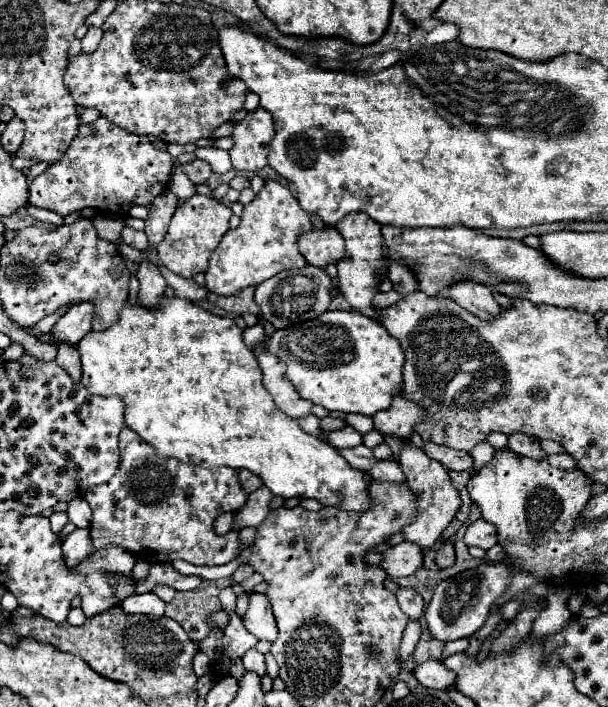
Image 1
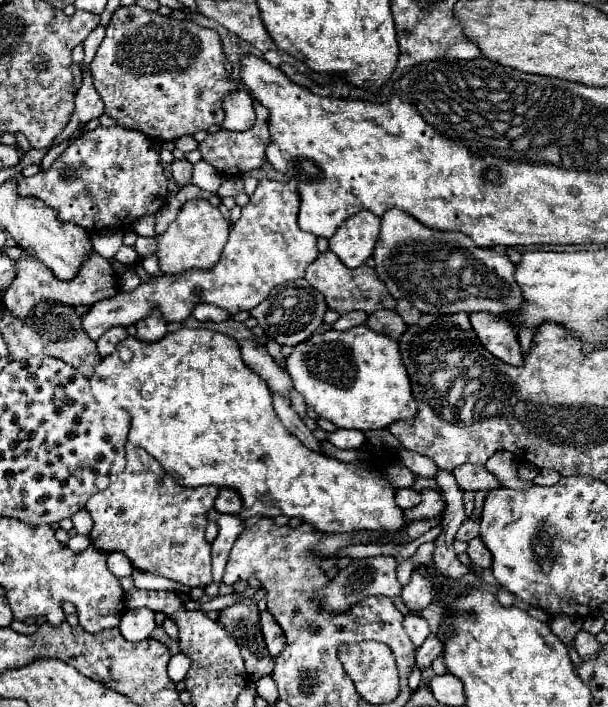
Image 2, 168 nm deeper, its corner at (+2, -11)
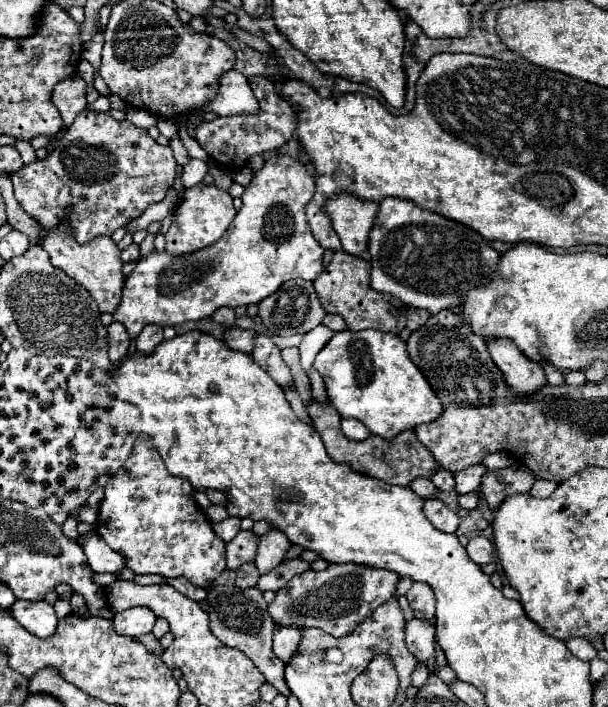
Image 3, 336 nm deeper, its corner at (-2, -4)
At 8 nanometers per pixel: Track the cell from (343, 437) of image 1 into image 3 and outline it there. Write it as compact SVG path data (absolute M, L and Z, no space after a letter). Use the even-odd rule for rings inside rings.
M341 419L341 431L351 441L363 441L371 435L371 431L357 419Z

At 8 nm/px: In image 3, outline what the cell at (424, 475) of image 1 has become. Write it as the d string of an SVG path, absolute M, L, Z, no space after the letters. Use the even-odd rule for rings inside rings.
M413 583L407 599L415 611L417 619L425 619L425 621L433 621L435 617L435 597L433 591L427 583Z

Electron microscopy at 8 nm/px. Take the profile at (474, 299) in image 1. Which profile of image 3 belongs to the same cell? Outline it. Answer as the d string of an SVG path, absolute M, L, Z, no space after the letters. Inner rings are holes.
M507 337L489 339L487 349L495 365L499 365L499 369L503 371L511 393L529 395L537 391L539 385L545 385L543 369L535 361L519 353L521 349L515 345L513 339L507 339Z

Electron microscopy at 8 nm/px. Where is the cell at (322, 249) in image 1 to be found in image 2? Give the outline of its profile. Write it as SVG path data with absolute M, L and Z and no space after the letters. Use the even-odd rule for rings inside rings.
M333 252L319 254L319 258L307 268L305 280L325 296L327 308L335 310L337 314L363 310L369 316L375 310L395 310L395 304L397 304L395 298L387 292L387 286L377 278L371 266L363 264L359 268L347 268Z

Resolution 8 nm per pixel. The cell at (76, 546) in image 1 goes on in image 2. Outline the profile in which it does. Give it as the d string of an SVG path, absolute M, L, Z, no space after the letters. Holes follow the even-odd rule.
M77 534L77 536L73 536L73 538L69 540L67 546L69 546L73 552L83 552L83 550L87 550L87 548L91 546L91 540L89 540L89 536Z

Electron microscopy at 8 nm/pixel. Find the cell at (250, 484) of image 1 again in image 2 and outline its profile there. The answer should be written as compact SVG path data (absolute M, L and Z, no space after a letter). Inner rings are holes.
M221 488L219 496L215 498L215 510L221 514L239 514L241 510L241 498L231 488Z

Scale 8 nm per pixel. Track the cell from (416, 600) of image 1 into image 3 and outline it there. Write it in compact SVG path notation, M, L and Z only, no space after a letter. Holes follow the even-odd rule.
M411 619L407 623L405 641L411 653L415 653L415 657L421 663L427 663L427 667L433 671L433 665L435 665L435 627L433 623Z

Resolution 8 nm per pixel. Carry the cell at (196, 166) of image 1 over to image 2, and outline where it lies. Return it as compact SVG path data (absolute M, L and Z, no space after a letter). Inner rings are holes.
M173 160L171 162L171 172L173 178L177 180L179 186L187 186L187 182L191 182L191 172L193 172L193 164L187 160Z

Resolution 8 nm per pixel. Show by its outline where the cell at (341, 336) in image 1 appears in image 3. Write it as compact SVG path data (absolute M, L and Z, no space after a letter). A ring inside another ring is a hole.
M339 331L317 353L313 367L321 373L331 405L343 419L355 417L381 437L395 437L403 429L437 419L443 411L431 385L409 361L405 341L383 331Z

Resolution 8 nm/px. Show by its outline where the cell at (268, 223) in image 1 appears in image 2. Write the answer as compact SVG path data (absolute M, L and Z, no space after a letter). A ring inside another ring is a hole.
M269 178L259 180L259 186L249 196L249 204L241 208L241 218L233 224L223 254L213 268L207 272L181 272L179 276L161 274L141 282L133 292L119 292L113 298L99 300L87 314L83 314L85 332L91 340L99 340L113 326L135 326L155 308L159 308L167 324L185 322L195 304L201 302L225 308L229 314L253 310L275 286L304 278L307 266L319 256L317 237L297 226L297 212L297 190L293 190L287 182Z

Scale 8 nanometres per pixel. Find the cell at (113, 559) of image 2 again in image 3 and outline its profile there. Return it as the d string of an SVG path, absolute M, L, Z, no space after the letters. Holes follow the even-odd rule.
M97 535L93 537L93 541L83 545L83 551L87 555L87 563L91 565L91 569L99 573L119 573L127 567L123 555L119 551L111 551L111 547L103 543L103 539Z

